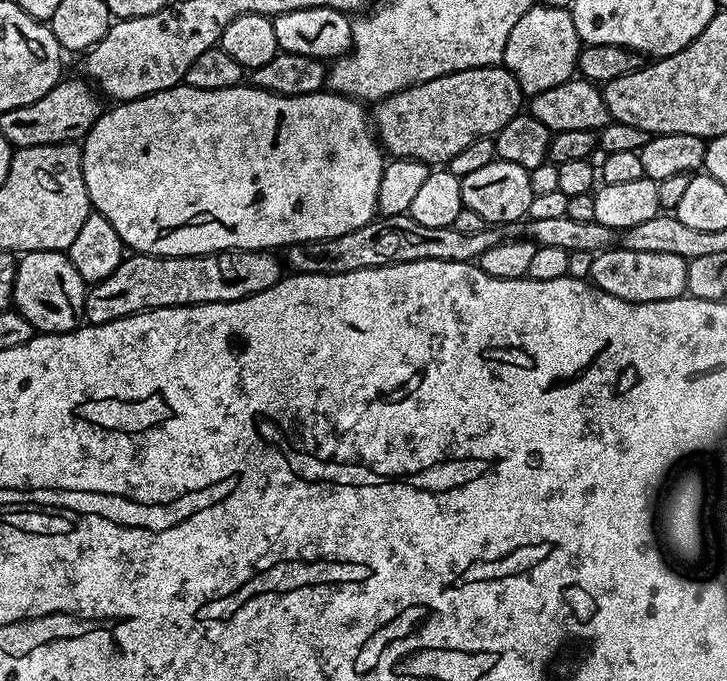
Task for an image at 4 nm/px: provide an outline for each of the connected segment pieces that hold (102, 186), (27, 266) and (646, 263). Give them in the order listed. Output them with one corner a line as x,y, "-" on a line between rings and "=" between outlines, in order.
183,82
176,85
175,88
167,88
161,92
155,92
149,96
143,96
137,100
126,100
112,106
112,109
101,111
100,117
94,122
94,126
88,131
87,136
82,141
82,155
84,158
84,181
86,182
86,190
88,197
92,203
93,209
102,214
102,218
106,218
106,222
110,222
110,226
114,226
114,230
118,230
120,239
133,253
143,254
145,256
208,256
211,252
231,252
233,250
280,250
285,246
294,244
307,245
309,242
317,240
329,240
330,238
338,238
342,234
350,234
350,230
358,230
358,226
366,226
371,220
377,219
378,213
378,186
382,186
382,170
386,163
385,153
380,147
380,141
374,135
373,125
370,123
369,113
364,113
365,105
359,100
351,100
349,96
340,96
337,92
329,92
321,90
314,94
298,94
297,96
283,96
282,94
274,94
267,92
261,88
253,88
251,86
237,86
227,88
226,90
198,90
191,88
189,84
=
26,252
19,257
12,304
15,311
20,312
37,333
73,332
75,328
81,327
85,295
84,280
78,270
74,270
65,253
=
613,246
606,252
595,253
590,280
606,294
614,294
614,298
641,304
685,295
687,270
688,261
678,258
678,254
646,254
642,250

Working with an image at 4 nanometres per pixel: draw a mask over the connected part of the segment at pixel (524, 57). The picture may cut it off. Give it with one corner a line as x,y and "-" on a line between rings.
538,2
533,8
526,10
526,14
518,18
514,30
510,30
510,38
506,38
502,64
510,74
514,74
521,93
531,98
542,94
542,90
562,86
562,82
577,75
576,63
580,57
581,47
582,41
578,30
574,30
571,11

